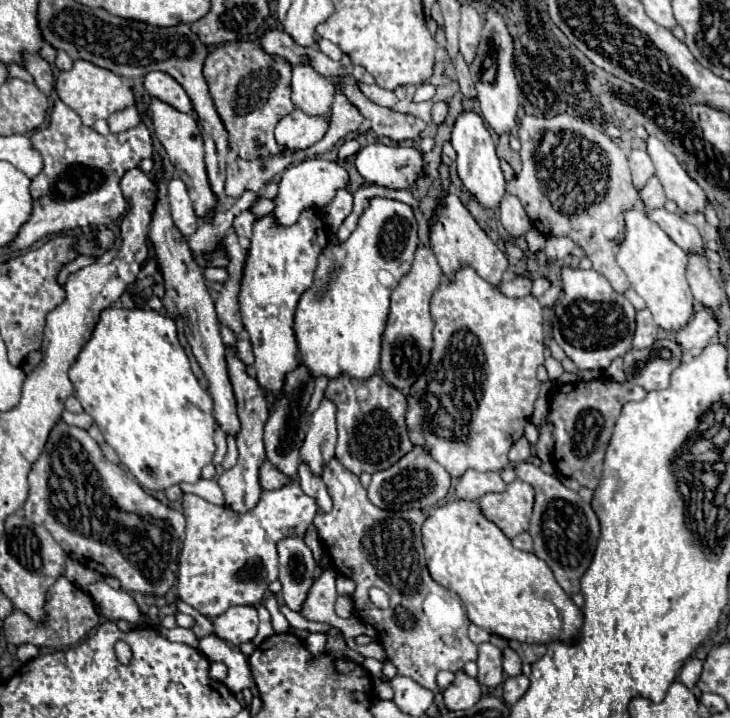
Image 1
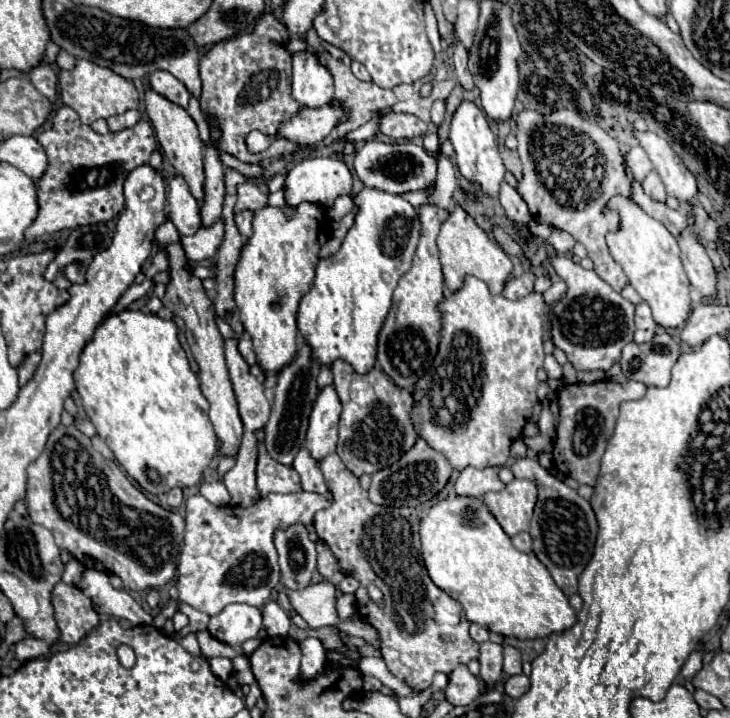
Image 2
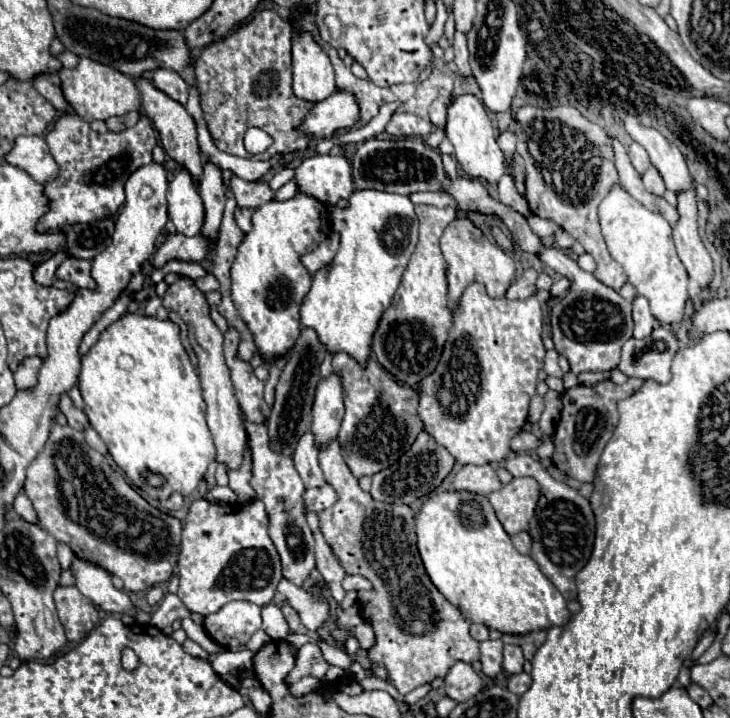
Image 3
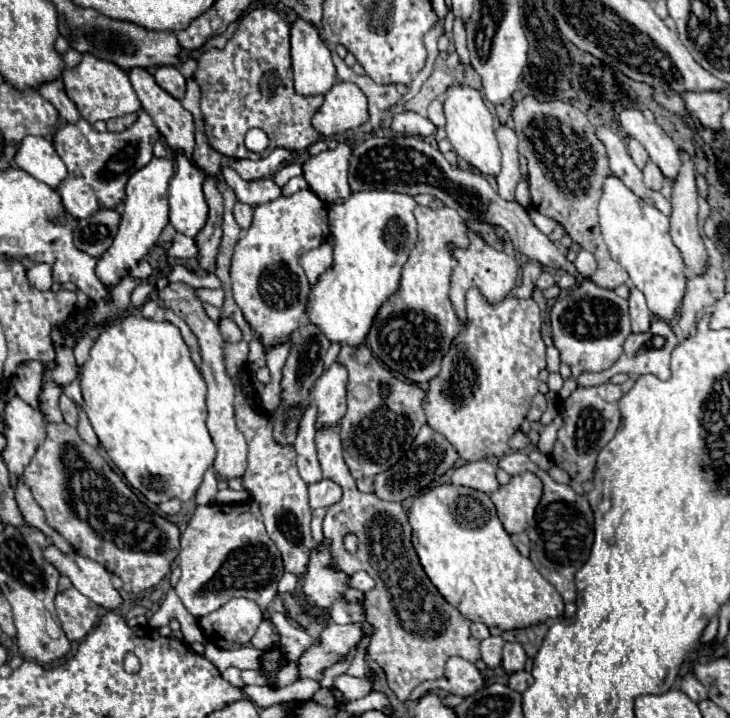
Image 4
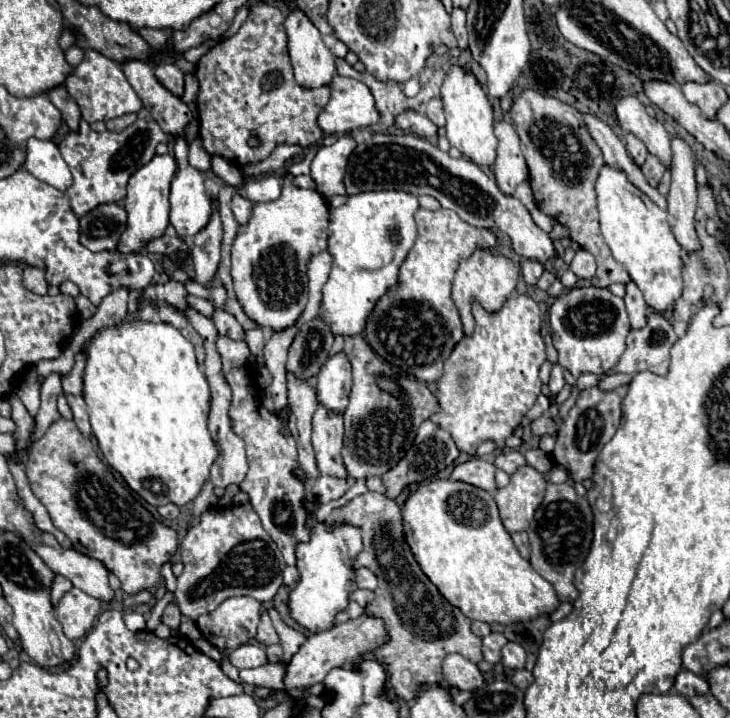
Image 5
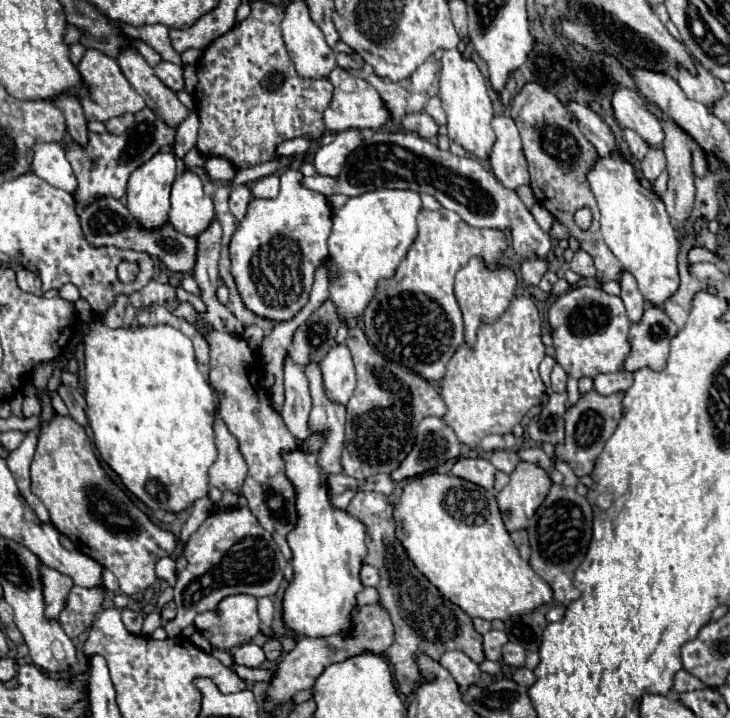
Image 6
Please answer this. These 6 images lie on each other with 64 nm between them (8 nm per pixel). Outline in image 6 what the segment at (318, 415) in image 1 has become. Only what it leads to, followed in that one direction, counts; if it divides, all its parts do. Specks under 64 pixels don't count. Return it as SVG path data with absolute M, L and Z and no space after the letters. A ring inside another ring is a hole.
M336 344L330 348L330 352L320 362L322 376L324 376L324 388L332 402L346 404L356 388L356 372L352 354L348 352L346 344Z

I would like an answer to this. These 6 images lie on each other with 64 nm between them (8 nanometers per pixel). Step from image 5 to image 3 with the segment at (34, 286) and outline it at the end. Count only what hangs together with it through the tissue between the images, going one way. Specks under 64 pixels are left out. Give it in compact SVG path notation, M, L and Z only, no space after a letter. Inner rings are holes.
M58 252L52 258L48 258L46 262L42 262L40 266L36 266L34 268L34 280L36 280L36 284L40 284L40 286L52 286L54 280L56 280L54 272L56 272L56 268L58 268L58 264L62 260L64 260L64 254Z

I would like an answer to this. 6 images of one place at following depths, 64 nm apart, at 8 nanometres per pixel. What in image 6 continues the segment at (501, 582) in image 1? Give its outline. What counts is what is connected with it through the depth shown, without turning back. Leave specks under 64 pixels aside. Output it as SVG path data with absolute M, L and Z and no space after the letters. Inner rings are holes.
M426 472L424 476L408 478L402 488L400 502L394 506L396 538L408 552L414 566L440 590L444 598L460 606L470 618L508 620L514 614L526 614L534 608L552 602L552 588L524 562L504 528L496 498L492 492L462 480L452 474Z

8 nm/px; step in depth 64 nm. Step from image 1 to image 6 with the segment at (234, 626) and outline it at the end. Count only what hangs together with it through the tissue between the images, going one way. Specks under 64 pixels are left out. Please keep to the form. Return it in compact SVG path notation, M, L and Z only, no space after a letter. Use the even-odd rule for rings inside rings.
M228 596L216 610L196 616L198 632L220 650L232 650L250 642L260 632L260 618L254 596Z

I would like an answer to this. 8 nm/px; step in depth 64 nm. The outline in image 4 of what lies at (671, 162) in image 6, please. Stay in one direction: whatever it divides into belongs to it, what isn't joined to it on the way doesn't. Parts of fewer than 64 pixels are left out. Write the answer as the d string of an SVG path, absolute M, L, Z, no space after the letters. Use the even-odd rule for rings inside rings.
M680 150L680 172L674 180L674 186L672 186L672 198L670 198L670 204L672 204L672 214L670 214L670 236L674 240L674 244L678 246L678 250L682 252L682 258L684 258L684 264L688 266L688 272L690 274L702 274L704 268L706 268L706 248L704 248L704 242L700 238L700 232L698 232L698 224L696 224L696 212L698 212L698 192L696 192L696 168L692 164L692 158L688 156L688 152Z

